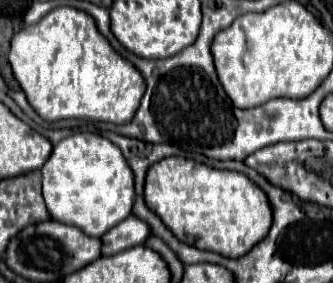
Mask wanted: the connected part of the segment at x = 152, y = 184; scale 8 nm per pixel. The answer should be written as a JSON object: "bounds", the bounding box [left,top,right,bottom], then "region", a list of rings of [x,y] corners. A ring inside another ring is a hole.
{"bounds":[144,156,272,258],"region":[[[168,156],[152,164],[146,172],[144,200],[180,242],[228,258],[244,256],[272,226],[272,208],[266,194],[244,174],[216,170],[188,158]]]}

